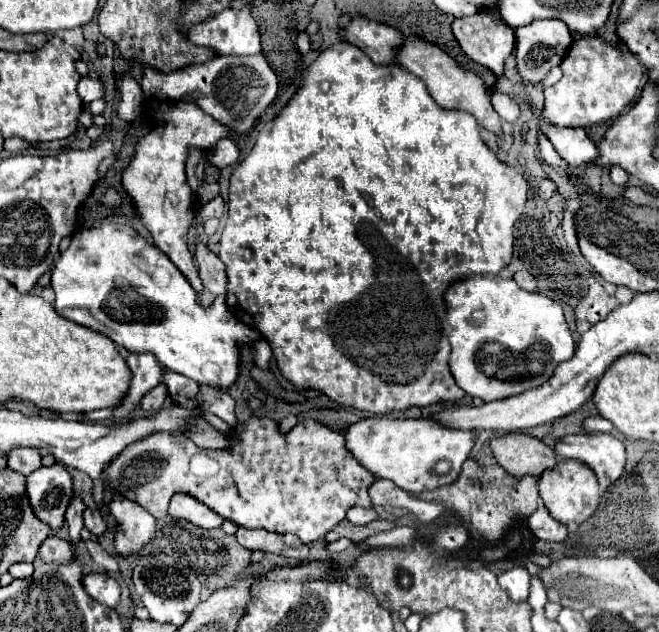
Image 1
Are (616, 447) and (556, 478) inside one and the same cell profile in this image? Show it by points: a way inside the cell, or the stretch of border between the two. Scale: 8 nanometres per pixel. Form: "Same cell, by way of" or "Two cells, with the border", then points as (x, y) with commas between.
Two cells, with the border (558, 458), (574, 459), (577, 461), (581, 460), (581, 463), (588, 464), (588, 466), (596, 473), (599, 482), (599, 487), (601, 487), (602, 490)

